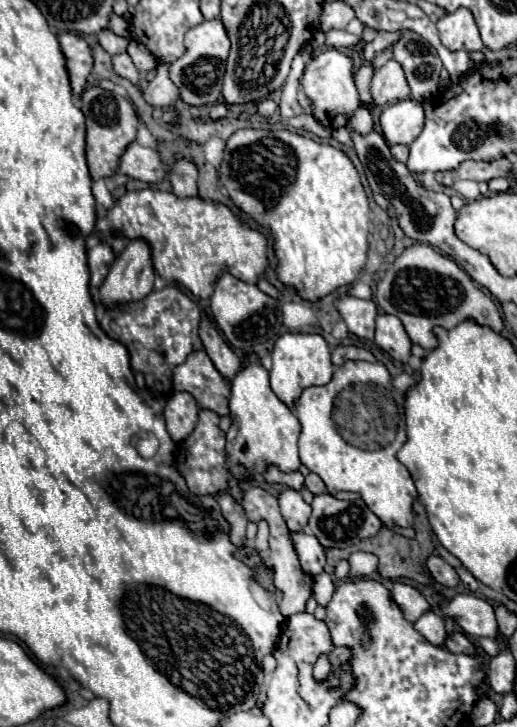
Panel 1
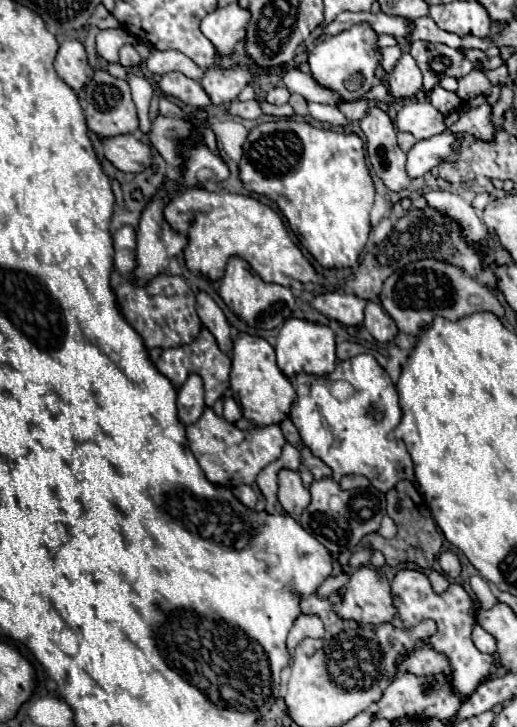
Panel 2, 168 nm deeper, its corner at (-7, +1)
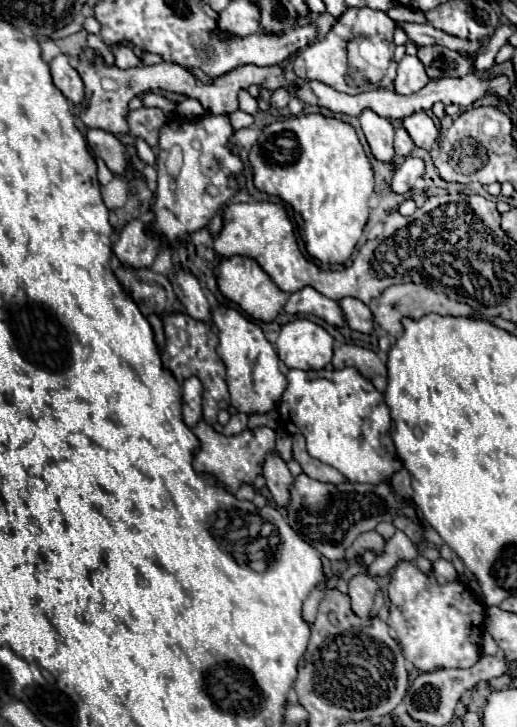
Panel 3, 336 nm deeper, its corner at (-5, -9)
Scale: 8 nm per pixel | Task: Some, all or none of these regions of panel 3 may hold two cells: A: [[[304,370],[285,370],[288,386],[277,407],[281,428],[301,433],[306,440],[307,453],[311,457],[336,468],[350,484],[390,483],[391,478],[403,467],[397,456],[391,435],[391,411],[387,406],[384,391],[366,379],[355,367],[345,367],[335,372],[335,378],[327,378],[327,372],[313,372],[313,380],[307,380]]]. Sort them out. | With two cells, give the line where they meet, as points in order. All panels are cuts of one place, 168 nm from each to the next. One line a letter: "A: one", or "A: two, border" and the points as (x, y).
A: one

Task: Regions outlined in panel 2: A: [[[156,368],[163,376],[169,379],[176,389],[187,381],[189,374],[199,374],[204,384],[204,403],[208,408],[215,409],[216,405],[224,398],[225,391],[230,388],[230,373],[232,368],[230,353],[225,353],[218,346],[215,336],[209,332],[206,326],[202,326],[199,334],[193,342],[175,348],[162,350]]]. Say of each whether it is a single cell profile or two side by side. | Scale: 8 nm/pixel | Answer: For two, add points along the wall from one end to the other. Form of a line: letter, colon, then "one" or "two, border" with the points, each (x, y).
A: one

